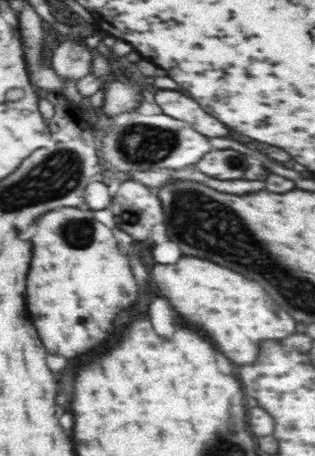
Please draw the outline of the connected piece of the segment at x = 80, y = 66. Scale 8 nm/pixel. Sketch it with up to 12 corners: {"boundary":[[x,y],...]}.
{"boundary":[[73,43],[55,47],[51,67],[63,81],[90,73],[89,53]]}

